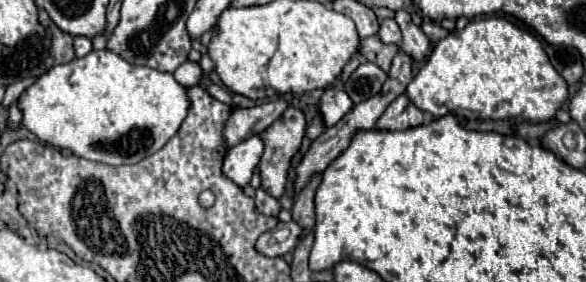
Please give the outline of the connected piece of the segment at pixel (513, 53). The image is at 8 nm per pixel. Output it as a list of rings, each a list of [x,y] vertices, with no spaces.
[[[491,16],[473,20],[465,26],[465,30],[443,38],[435,46],[427,64],[419,70],[413,82],[409,82],[405,94],[419,110],[431,112],[437,118],[455,112],[465,120],[495,120],[499,108],[507,108],[507,120],[525,120],[537,124],[555,118],[555,112],[567,100],[569,90],[563,76],[551,66],[541,42],[529,30],[523,30],[505,18]]]

